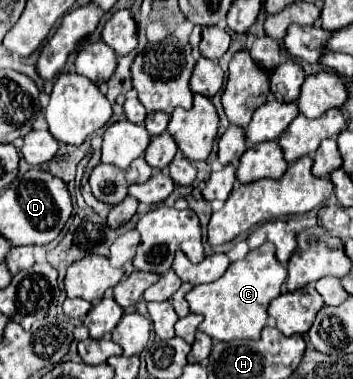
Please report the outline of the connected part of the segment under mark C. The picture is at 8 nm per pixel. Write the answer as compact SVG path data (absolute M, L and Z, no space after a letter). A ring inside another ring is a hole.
M269 241L253 249L241 261L233 261L229 269L215 281L197 285L187 293L191 313L203 315L199 331L217 341L233 339L259 339L261 329L267 325L267 307L271 299L281 295L281 285L287 279L287 269L275 257L275 245Z

